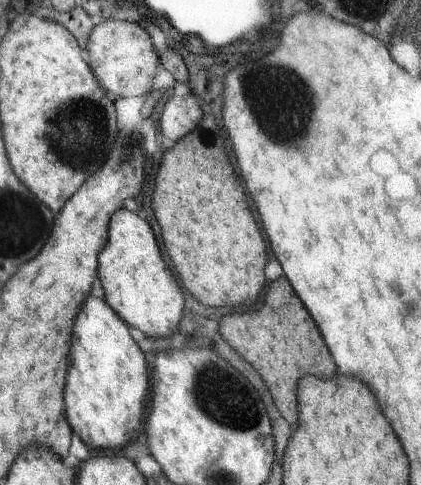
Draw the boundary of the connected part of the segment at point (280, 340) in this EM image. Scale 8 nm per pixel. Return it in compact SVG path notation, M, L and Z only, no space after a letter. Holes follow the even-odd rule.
M284 275L270 282L268 285L268 295L264 301L259 301L260 305L246 308L248 313L228 313L222 316L218 323L218 331L222 339L230 344L240 353L248 363L254 367L258 373L272 399L276 409L284 415L284 419L294 425L296 423L296 381L298 377L306 373L314 375L334 375L336 367L332 363L332 357L310 317L310 313L304 309L300 299L294 295L290 283L286 281ZM264 303L264 305L262 305ZM252 359L252 361L250 361Z

